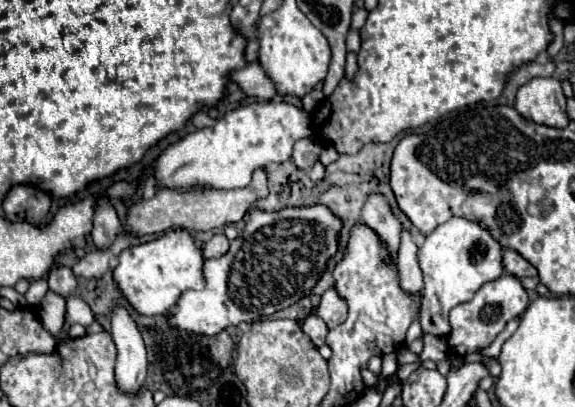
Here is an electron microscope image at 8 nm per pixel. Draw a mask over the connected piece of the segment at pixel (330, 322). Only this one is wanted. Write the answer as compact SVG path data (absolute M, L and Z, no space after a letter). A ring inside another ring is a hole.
M330 288L322 294L320 304L312 308L312 314L322 318L328 328L334 328L346 320L346 302L338 296L334 288Z

